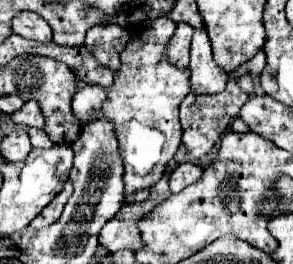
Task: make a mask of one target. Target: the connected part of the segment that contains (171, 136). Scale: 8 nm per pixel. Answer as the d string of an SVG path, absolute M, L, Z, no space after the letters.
M168 17L152 19L140 25L128 41L128 49L124 49L124 57L120 69L116 71L112 89L84 85L76 91L72 101L74 115L82 125L92 121L94 115L106 115L114 123L126 169L126 197L158 183L182 143L178 107L190 93L190 73L188 67L180 69L164 57L164 49L174 29L176 23L168 21Z

